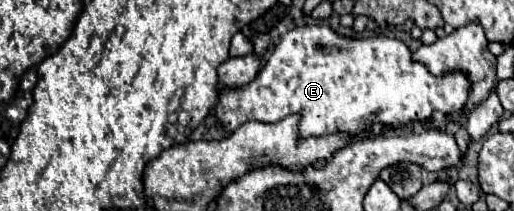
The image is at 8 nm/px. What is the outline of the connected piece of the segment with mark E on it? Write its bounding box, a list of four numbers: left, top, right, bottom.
[217,26,469,138]

